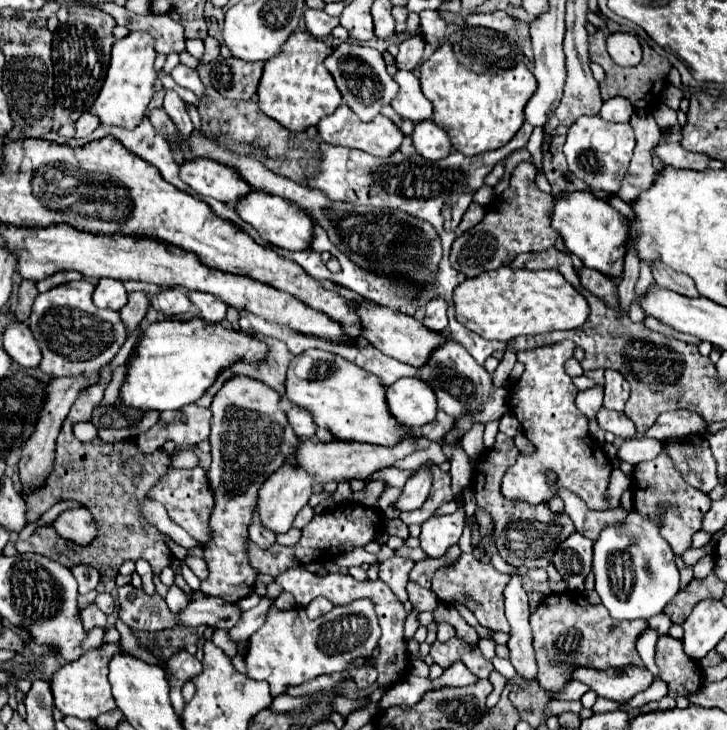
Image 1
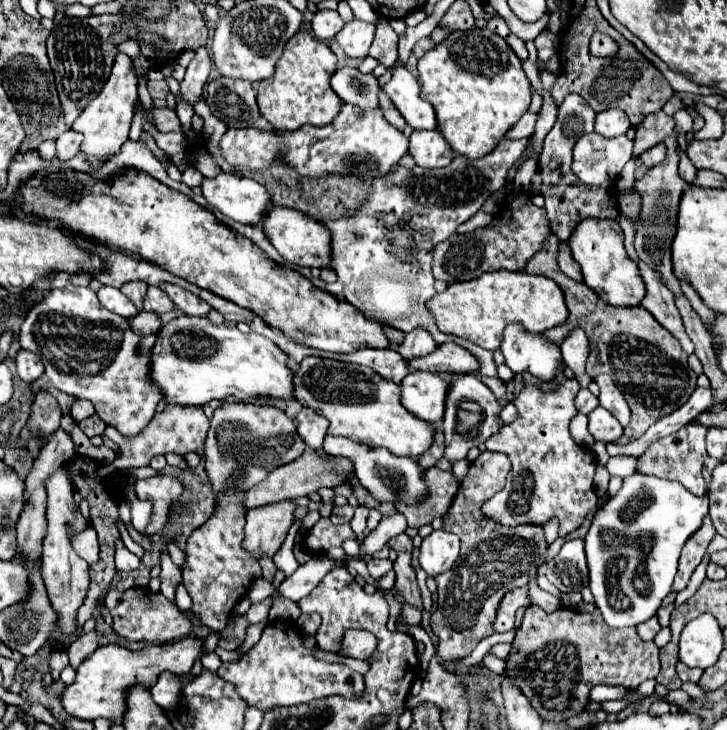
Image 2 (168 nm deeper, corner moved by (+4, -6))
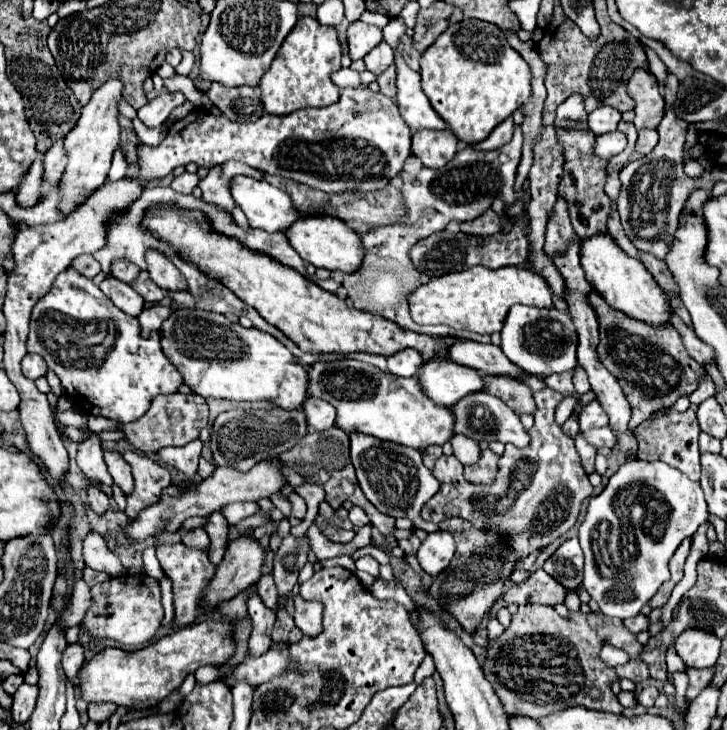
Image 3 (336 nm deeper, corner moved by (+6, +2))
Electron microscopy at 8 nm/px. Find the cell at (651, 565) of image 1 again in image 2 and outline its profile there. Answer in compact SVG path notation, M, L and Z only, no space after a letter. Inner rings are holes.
M639 472L623 478L619 494L595 514L585 536L589 588L607 624L609 612L629 612L627 624L641 624L659 610L673 588L679 552L707 510L707 496L699 498L679 482Z

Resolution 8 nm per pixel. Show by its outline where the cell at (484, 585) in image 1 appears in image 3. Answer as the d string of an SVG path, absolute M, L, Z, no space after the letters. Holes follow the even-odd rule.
M539 568L529 580L509 586L509 590L505 594L505 604L513 602L513 604L557 606L557 604L565 602L567 592L571 592L571 588L561 586L543 568Z

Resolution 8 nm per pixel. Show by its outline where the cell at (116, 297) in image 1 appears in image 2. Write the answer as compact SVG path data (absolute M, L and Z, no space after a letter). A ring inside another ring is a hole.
M101 286L97 290L97 296L99 296L99 302L103 304L103 308L107 308L107 310L123 316L123 318L131 318L131 316L137 314L135 306L129 302L129 298L121 290L117 290L117 288Z

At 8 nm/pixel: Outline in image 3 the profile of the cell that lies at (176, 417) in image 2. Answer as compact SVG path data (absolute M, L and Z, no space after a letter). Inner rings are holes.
M169 394L169 396L157 396L153 398L153 404L149 412L131 424L121 424L121 430L127 436L127 442L143 452L153 454L165 446L185 446L187 442L195 440L201 432L201 428L207 426L207 402L205 398L197 394Z

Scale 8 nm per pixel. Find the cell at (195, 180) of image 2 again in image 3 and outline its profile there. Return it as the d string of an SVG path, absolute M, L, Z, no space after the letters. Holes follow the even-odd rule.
M185 172L185 174L177 176L177 178L171 182L171 188L173 188L175 192L181 192L181 194L191 194L193 188L195 188L197 184L199 184L197 174L189 174L189 172Z

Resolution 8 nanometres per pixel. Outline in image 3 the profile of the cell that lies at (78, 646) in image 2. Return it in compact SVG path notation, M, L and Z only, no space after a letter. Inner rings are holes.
M71 644L63 650L61 666L63 666L63 672L69 672L69 682L73 686L77 686L77 676L81 672L83 664L85 664L85 654L83 654L81 644Z

